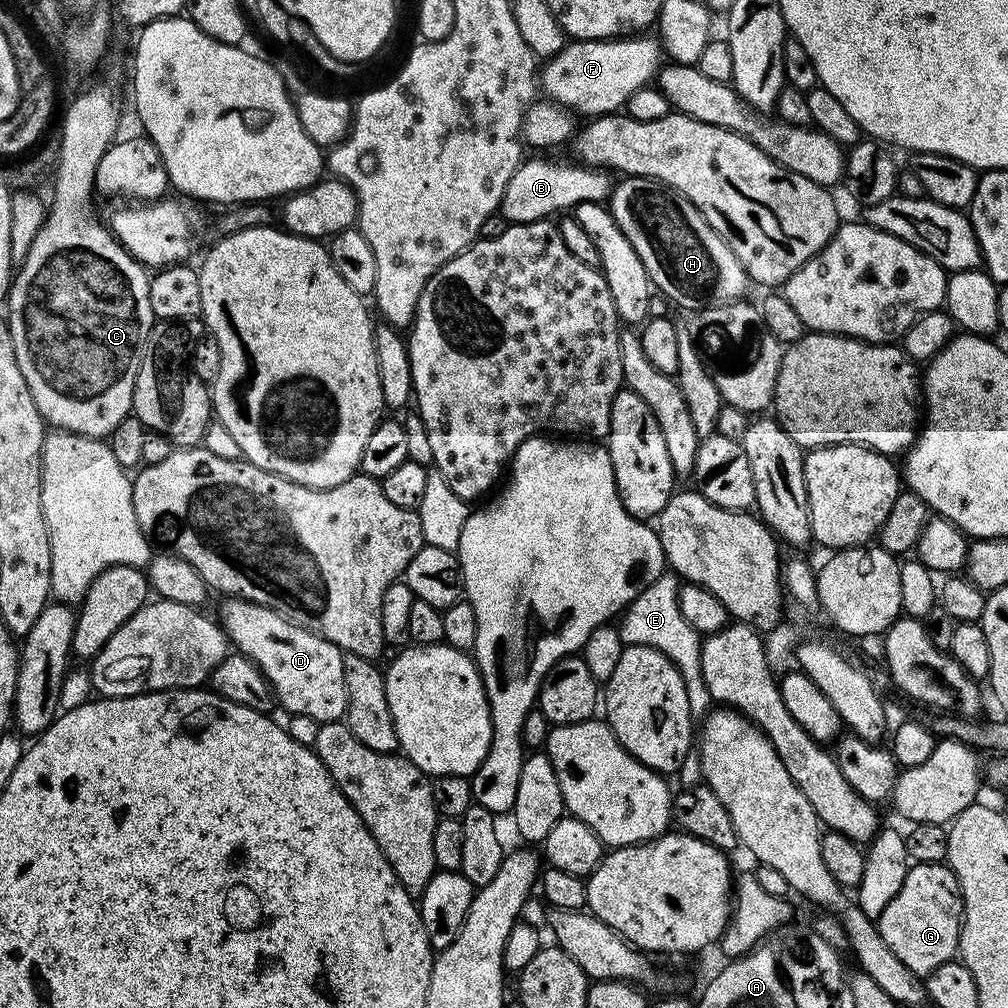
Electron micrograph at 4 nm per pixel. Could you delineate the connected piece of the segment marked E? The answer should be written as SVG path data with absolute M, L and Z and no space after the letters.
M665 572L652 584L648 584L646 590L628 605L618 627L625 645L629 647L645 645L670 658L672 664L683 676L692 719L700 722L712 710L714 701L706 689L705 679L702 678L701 646L703 641L701 633L690 627L678 608L679 585L678 576Z

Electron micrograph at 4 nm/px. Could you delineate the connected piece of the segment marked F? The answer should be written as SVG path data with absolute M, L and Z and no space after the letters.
M655 39L572 40L542 68L542 92L584 118L616 114L627 105L634 90L645 87L662 64L662 49Z

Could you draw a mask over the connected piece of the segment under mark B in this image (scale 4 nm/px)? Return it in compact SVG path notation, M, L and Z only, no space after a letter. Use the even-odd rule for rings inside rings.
M525 159L518 166L518 170L514 170L510 182L506 182L506 190L498 209L499 215L504 215L508 224L525 224L555 217L555 212L564 212L567 208L568 211L575 209L576 205L582 202L599 204L607 201L608 197L612 195L614 187L614 180L611 180L613 177L603 168L589 168L587 164L579 162L571 163L567 164L566 161L560 160L555 164L552 160Z

